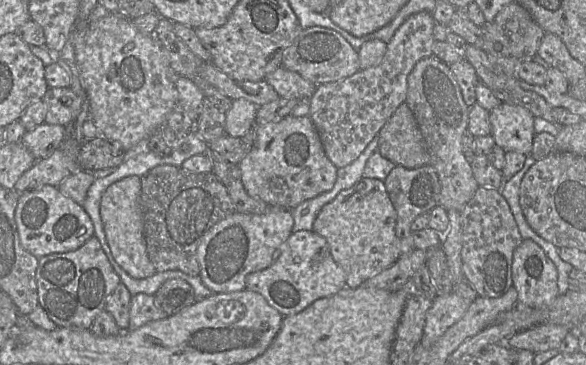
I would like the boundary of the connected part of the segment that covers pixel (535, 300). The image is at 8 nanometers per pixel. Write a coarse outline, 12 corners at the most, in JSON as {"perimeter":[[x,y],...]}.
{"perimeter":[[533,240],[514,250],[518,304],[547,306],[559,295],[557,268]]}

